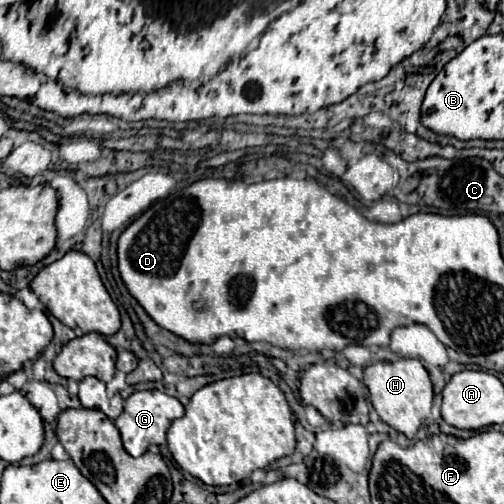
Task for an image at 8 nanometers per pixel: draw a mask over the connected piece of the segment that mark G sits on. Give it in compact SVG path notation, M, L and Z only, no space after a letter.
M146 390L146 392L134 392L124 402L124 412L114 420L114 424L120 430L126 452L132 456L142 456L148 448L166 442L166 430L180 416L184 416L184 406L180 404L180 400L160 390Z

